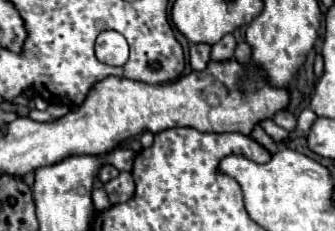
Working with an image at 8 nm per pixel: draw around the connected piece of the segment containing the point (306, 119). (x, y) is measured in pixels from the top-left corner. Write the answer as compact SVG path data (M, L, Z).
M305 108L305 110L301 110L301 114L299 114L299 118L297 118L297 128L299 128L303 134L307 134L315 120L317 120L317 114L315 114L313 110Z

